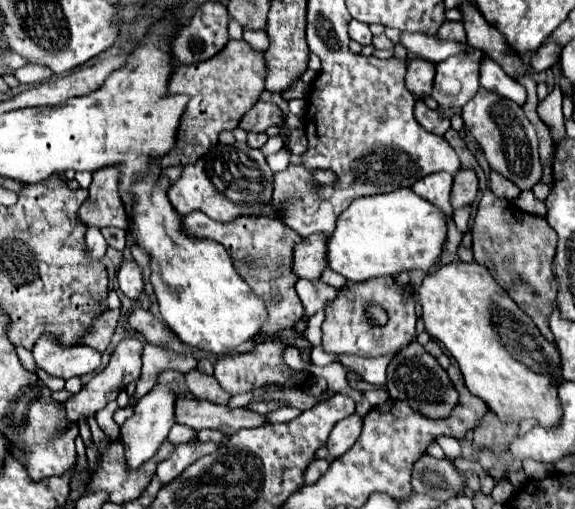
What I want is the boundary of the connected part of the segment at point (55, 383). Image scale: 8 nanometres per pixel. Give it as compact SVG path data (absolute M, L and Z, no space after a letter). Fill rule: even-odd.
M37 370L37 376L39 376L39 380L41 380L49 390L61 390L61 388L63 388L63 382L65 382L65 380L61 380L61 378L53 378L53 376L49 376L49 374L43 372L43 370Z

